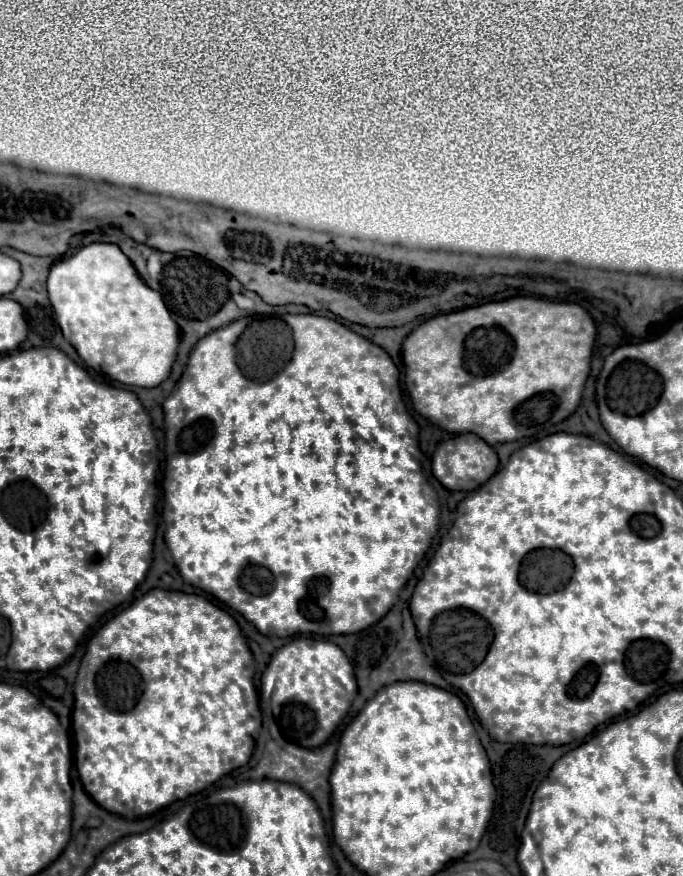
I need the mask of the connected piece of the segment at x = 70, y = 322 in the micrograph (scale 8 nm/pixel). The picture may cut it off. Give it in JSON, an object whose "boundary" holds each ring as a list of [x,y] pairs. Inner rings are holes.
{"boundary":[[[93,242],[83,246],[73,256],[57,260],[51,266],[47,278],[47,292],[65,340],[69,340],[75,346],[81,358],[85,356],[83,362],[89,368],[127,386],[153,388],[159,386],[163,380],[167,380],[177,354],[179,328],[171,320],[171,314],[161,294],[147,288],[147,284],[133,268],[131,260],[121,252],[117,244]]]}

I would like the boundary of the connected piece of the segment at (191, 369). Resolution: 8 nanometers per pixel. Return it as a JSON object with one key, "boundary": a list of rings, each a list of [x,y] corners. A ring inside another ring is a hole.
{"boundary":[[[283,314],[267,318],[245,316],[217,328],[195,344],[185,372],[173,394],[165,400],[163,410],[167,438],[167,468],[163,482],[165,544],[187,584],[213,594],[229,608],[241,612],[261,634],[287,638],[293,634],[331,636],[361,632],[377,624],[395,606],[405,582],[416,577],[415,569],[425,567],[430,561],[427,552],[431,538],[437,532],[439,502],[431,483],[431,461],[418,445],[418,426],[407,414],[401,400],[397,366],[383,348],[371,344],[341,322],[315,314]],[[223,472],[235,472],[235,476],[227,476],[227,480],[211,480],[211,476],[223,476]]]}

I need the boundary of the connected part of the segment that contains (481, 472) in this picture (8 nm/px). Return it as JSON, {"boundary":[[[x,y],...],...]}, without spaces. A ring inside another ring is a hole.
{"boundary":[[[457,434],[433,454],[433,474],[447,490],[475,490],[495,474],[497,466],[495,450],[475,434]]]}

